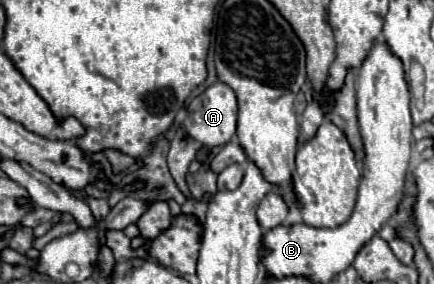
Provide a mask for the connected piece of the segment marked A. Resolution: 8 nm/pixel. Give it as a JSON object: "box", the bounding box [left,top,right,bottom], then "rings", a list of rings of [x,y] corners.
{"box":[183,82,237,146],"rings":[[[215,82],[191,100],[183,128],[201,144],[225,146],[235,136],[235,122],[237,96],[227,84]]]}

